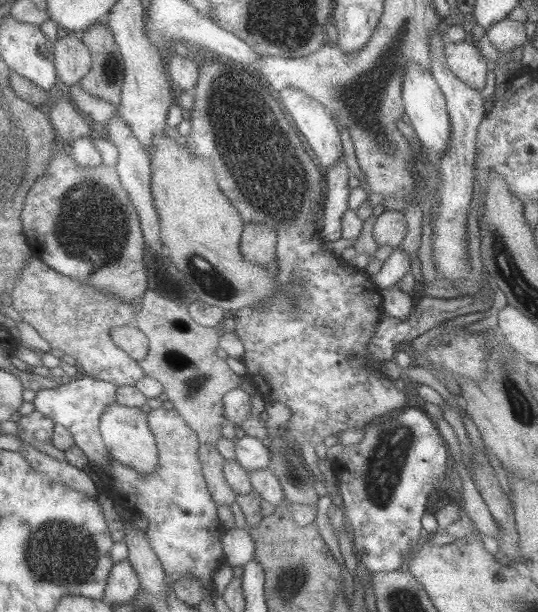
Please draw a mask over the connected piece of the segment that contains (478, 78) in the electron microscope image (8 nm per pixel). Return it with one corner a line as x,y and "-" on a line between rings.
447,40
444,52
451,71
464,84
481,92
487,83
486,79
491,65
481,54
478,43
472,44
467,41
453,43

